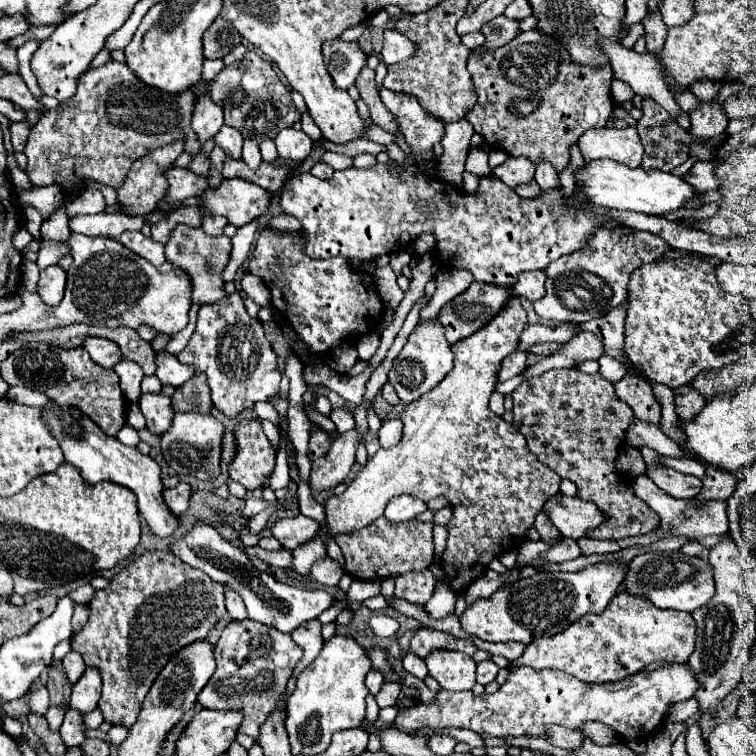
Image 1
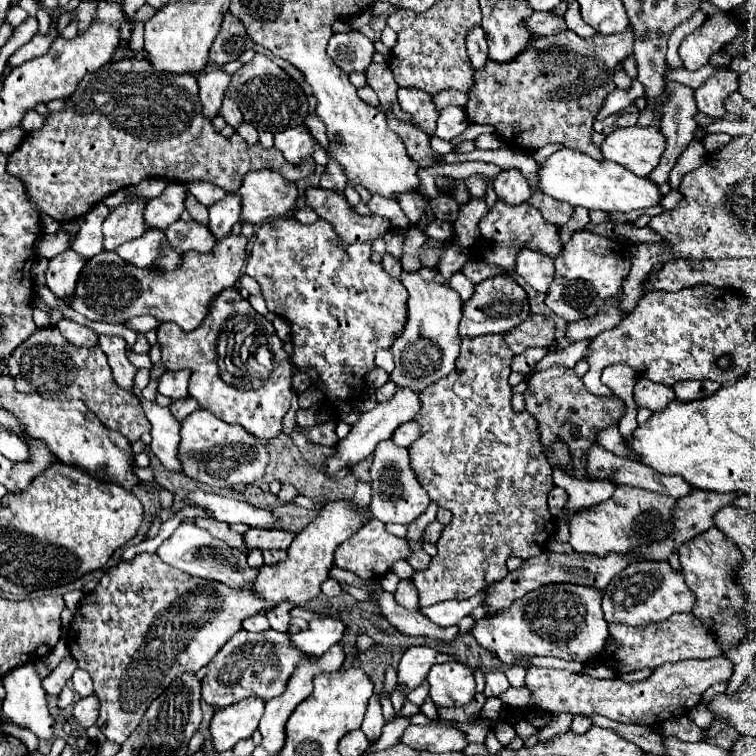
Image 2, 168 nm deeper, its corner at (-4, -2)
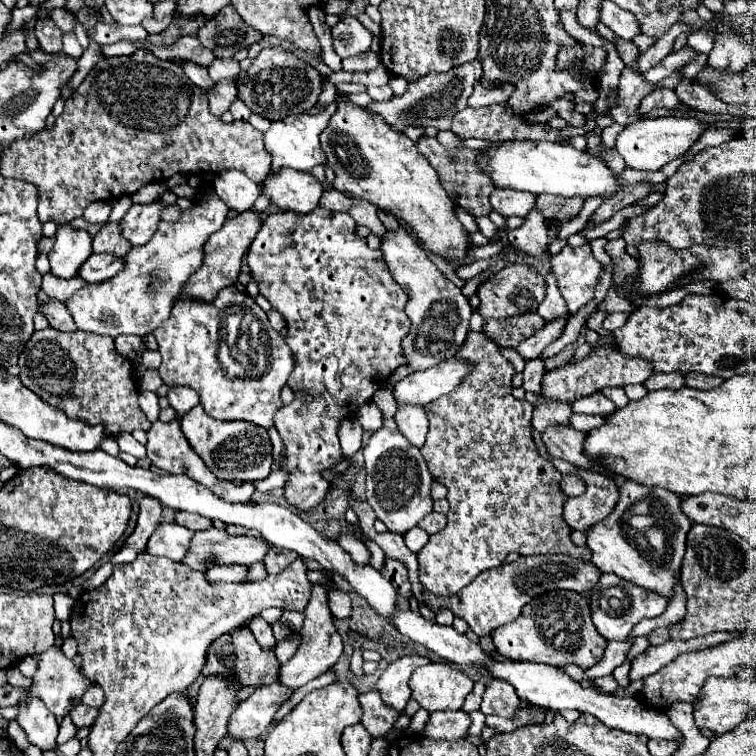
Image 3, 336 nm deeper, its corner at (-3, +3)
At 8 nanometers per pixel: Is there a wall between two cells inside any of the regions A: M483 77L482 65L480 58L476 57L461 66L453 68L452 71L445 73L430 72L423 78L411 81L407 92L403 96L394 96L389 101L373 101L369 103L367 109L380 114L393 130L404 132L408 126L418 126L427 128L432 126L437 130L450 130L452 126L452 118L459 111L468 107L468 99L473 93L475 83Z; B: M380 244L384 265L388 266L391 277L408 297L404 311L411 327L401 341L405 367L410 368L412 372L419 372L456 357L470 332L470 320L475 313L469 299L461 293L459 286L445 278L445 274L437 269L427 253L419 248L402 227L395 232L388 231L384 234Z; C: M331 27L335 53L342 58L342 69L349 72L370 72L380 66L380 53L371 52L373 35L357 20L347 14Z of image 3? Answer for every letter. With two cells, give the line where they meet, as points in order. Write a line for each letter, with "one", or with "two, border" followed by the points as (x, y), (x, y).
A: one
B: one
C: two, border (369, 50), (355, 55), (342, 59)

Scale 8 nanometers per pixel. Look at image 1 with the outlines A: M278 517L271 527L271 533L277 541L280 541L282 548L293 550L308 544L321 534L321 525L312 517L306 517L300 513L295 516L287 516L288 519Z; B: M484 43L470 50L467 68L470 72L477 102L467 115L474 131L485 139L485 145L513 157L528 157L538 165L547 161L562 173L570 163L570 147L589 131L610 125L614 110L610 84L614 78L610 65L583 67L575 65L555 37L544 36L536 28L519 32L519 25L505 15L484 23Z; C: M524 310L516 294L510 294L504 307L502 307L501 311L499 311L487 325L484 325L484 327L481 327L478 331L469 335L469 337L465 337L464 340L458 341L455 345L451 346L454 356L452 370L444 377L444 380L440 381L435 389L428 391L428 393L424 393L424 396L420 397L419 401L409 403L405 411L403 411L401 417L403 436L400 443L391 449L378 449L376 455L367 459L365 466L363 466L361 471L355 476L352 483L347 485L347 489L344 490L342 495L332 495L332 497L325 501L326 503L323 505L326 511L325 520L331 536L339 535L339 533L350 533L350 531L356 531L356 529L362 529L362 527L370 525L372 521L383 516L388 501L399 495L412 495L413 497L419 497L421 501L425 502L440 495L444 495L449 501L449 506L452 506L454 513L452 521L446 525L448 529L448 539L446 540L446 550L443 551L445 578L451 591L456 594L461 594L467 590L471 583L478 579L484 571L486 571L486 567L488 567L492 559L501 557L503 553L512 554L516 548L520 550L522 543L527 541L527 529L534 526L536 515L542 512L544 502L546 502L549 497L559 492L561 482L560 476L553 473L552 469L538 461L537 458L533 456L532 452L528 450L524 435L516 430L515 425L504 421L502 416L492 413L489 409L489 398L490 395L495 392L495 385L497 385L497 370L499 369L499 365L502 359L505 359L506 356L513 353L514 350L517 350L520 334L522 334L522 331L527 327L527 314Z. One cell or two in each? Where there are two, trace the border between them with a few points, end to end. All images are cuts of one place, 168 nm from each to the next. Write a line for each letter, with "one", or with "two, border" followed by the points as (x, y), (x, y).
A: one
B: two, border (519, 33), (492, 51), (470, 54)
C: one

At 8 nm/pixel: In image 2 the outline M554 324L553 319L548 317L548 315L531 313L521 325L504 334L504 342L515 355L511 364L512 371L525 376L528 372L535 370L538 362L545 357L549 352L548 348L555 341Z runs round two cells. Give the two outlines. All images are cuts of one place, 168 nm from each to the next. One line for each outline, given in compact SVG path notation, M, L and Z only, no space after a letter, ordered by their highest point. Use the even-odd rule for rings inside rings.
M531 313L526 321L504 334L504 342L514 355L530 347L549 348L555 341L555 325L548 315Z
M530 347L522 353L515 355L512 359L512 371L527 375L528 372L535 370L536 365L548 353L546 347Z

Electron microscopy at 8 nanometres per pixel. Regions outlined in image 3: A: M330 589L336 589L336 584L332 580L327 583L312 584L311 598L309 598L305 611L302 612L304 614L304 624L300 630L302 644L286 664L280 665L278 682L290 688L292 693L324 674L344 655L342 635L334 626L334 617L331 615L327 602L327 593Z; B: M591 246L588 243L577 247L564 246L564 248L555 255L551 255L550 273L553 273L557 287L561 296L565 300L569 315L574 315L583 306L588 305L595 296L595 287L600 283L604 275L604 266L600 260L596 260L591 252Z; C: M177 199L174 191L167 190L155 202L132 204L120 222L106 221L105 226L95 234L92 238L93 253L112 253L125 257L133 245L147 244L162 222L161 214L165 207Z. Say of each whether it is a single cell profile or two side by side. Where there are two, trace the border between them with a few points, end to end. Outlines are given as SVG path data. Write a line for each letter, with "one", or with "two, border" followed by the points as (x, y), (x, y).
A: one
B: one
C: two, border (120, 222), (119, 230), (132, 245)

